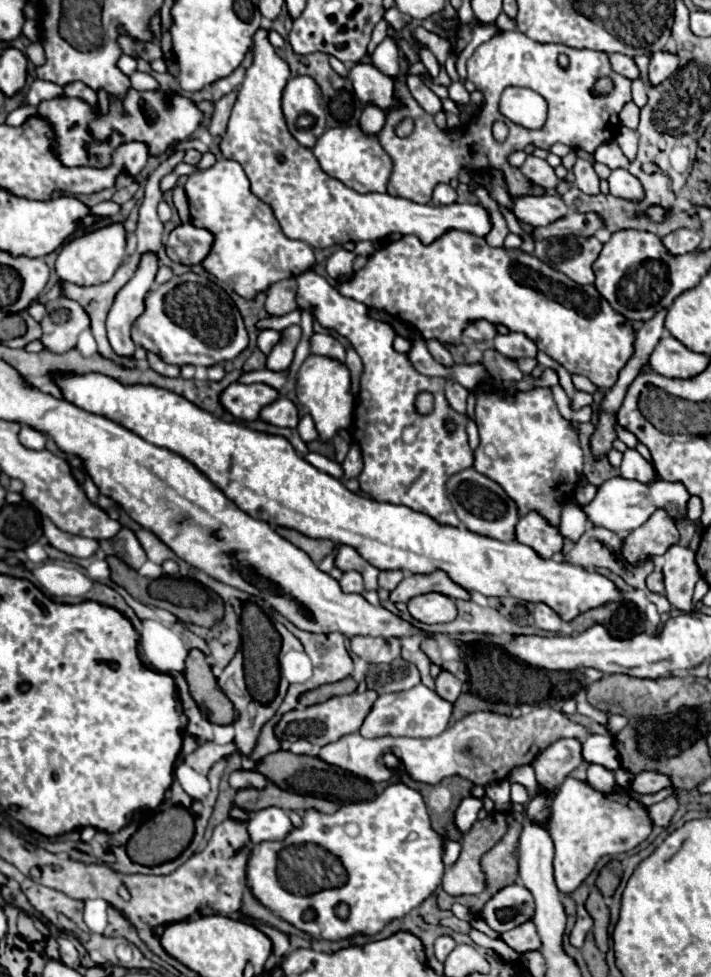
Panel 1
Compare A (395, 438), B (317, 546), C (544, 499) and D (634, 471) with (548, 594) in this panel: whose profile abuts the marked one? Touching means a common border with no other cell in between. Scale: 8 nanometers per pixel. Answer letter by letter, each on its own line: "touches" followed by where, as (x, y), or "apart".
A: touches (413, 509)
B: touches (305, 534)
C: apart
D: apart

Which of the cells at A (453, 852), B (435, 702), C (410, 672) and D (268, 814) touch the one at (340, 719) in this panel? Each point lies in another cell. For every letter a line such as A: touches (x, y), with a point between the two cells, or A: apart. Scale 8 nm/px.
A: apart
B: touches (368, 713)
C: touches (374, 690)
D: apart

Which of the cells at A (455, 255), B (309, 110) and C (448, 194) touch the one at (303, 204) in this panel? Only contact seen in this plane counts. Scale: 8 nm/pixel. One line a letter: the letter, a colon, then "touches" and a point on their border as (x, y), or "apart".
A: touches (442, 236)
B: touches (285, 120)
C: touches (442, 205)

